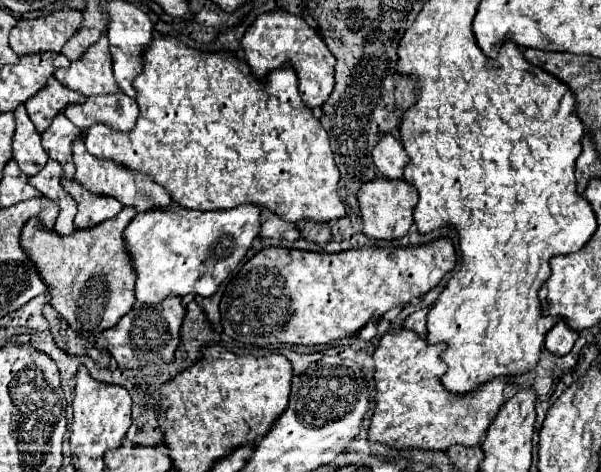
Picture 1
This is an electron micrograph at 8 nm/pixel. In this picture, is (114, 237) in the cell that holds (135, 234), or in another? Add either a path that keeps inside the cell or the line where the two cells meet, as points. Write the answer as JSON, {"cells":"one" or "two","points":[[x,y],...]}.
{"cells":"two","points":[[137,213],[124,230],[125,243],[130,254],[133,255],[132,262],[137,272],[135,283],[135,297],[137,301]]}

